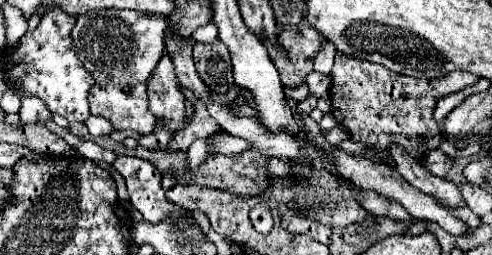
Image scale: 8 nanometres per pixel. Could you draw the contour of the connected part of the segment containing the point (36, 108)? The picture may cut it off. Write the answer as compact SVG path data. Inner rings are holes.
M21 96L21 110L19 110L21 120L27 124L45 121L52 118L49 108L45 108L45 102L37 96Z

